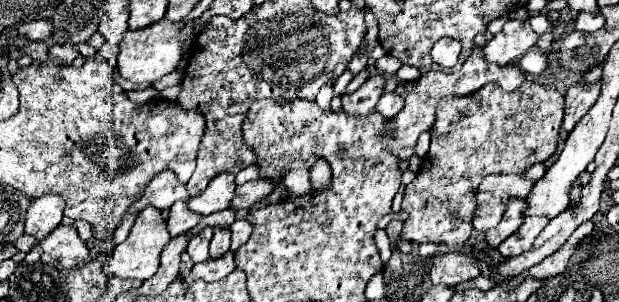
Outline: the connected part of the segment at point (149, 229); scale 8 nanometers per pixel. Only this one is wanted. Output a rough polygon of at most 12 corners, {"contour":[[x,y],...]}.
{"contour":[[161,210],[139,212],[105,274],[151,278],[169,242]]}

